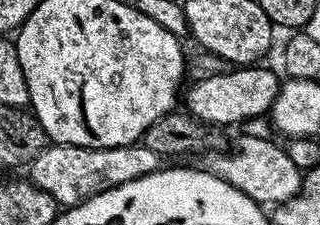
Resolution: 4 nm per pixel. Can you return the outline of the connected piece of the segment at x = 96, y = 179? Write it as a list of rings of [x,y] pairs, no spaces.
[[[51,143],[31,162],[29,179],[53,198],[56,206],[70,207],[85,203],[93,195],[109,191],[121,183],[129,183],[154,173],[160,165],[161,158],[142,143],[108,149]]]

